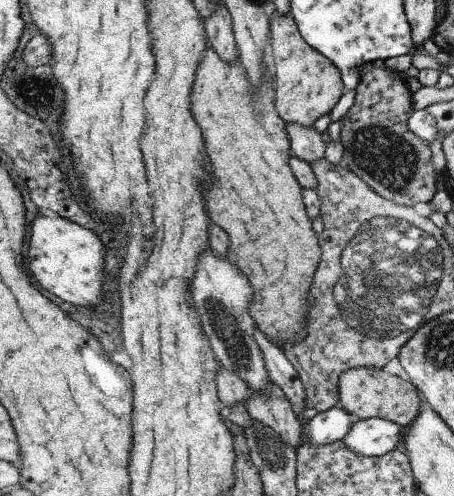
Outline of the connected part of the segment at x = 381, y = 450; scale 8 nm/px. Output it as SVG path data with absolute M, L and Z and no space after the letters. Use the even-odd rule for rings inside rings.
M372 417L354 423L343 438L349 449L367 457L377 457L398 448L404 433L398 423Z

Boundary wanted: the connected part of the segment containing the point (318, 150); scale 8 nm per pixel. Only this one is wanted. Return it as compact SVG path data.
M285 123L285 127L294 156L309 162L309 164L325 156L327 144L324 143L322 135L313 126L307 127L298 123Z

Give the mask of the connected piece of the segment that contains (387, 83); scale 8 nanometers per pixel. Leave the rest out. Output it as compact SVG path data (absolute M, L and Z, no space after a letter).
M368 63L361 67L361 79L355 88L355 103L341 118L340 140L344 154L340 164L357 174L372 190L387 201L400 206L418 207L428 204L435 195L436 174L429 142L409 130L407 120L413 113L412 95L402 74L396 70L383 70Z

